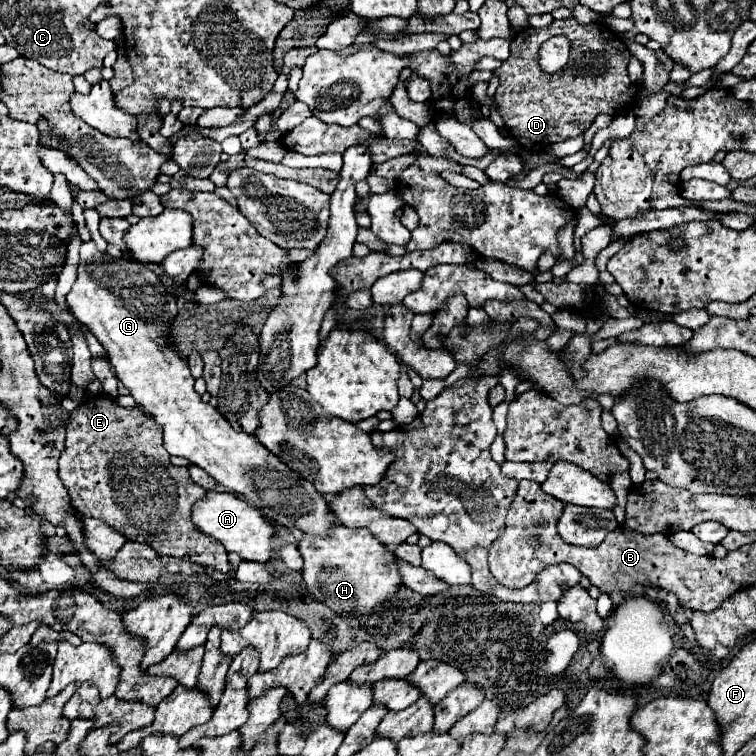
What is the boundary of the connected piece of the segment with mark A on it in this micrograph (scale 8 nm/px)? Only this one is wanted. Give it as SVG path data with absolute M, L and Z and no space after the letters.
M208 490L204 498L200 498L200 502L192 506L192 522L202 534L212 536L226 548L226 552L238 554L242 560L266 562L274 558L272 546L270 546L270 536L274 534L274 528L270 526L270 522L266 522L256 508L248 506L242 498L230 492Z

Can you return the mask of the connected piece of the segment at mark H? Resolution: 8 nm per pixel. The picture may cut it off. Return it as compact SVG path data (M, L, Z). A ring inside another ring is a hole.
M334 524L328 530L328 536L304 534L304 538L298 542L298 550L304 558L302 578L308 586L308 592L344 616L376 612L376 608L380 608L384 600L390 600L402 584L394 566L396 556L366 528Z

